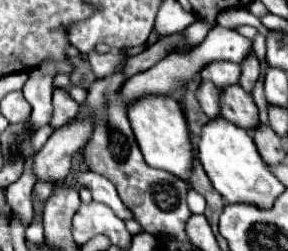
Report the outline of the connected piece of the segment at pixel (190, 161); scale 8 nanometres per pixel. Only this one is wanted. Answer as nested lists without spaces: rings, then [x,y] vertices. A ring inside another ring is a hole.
[[[150,95],[128,105],[128,119],[146,163],[156,169],[166,169],[168,173],[182,177],[182,181],[190,181],[190,169],[194,165],[194,147],[180,103],[172,97]]]

